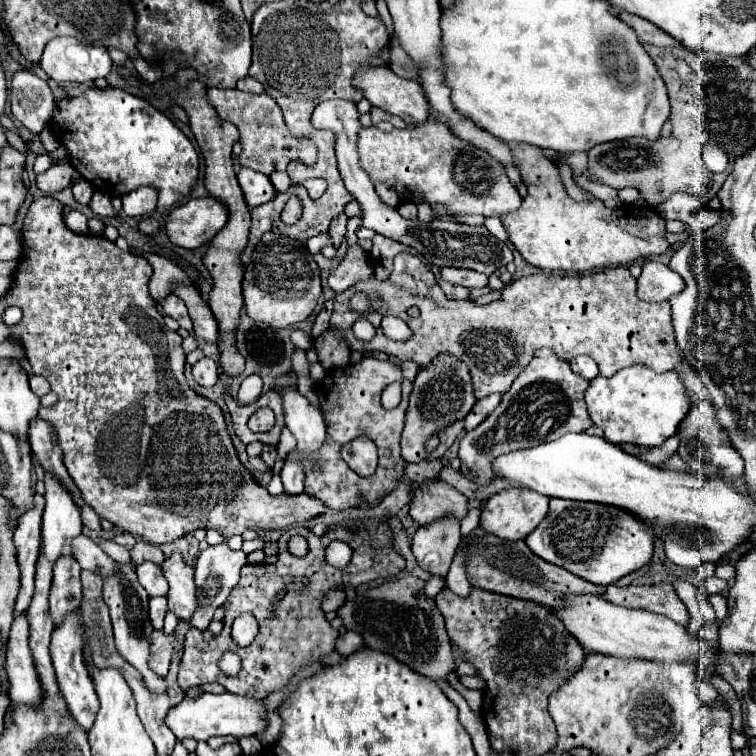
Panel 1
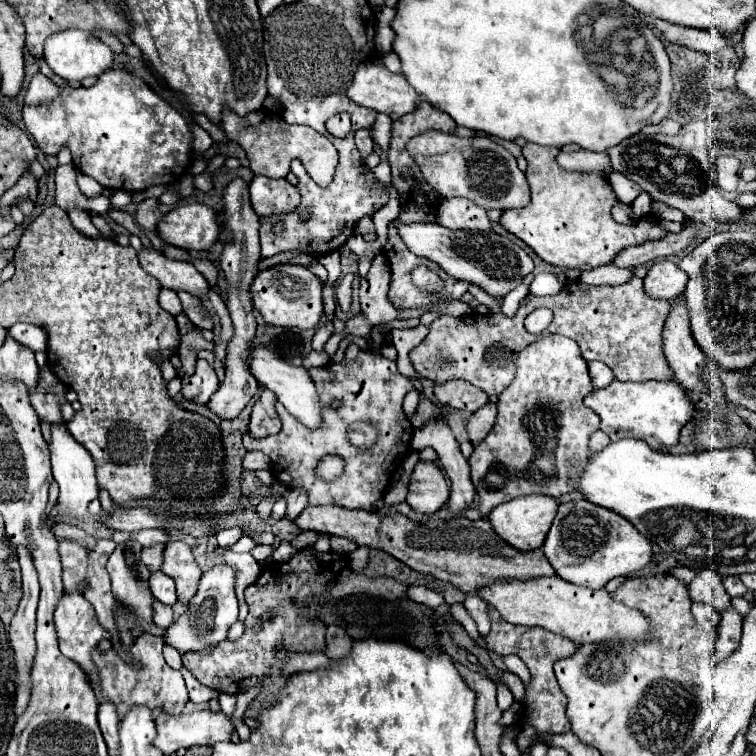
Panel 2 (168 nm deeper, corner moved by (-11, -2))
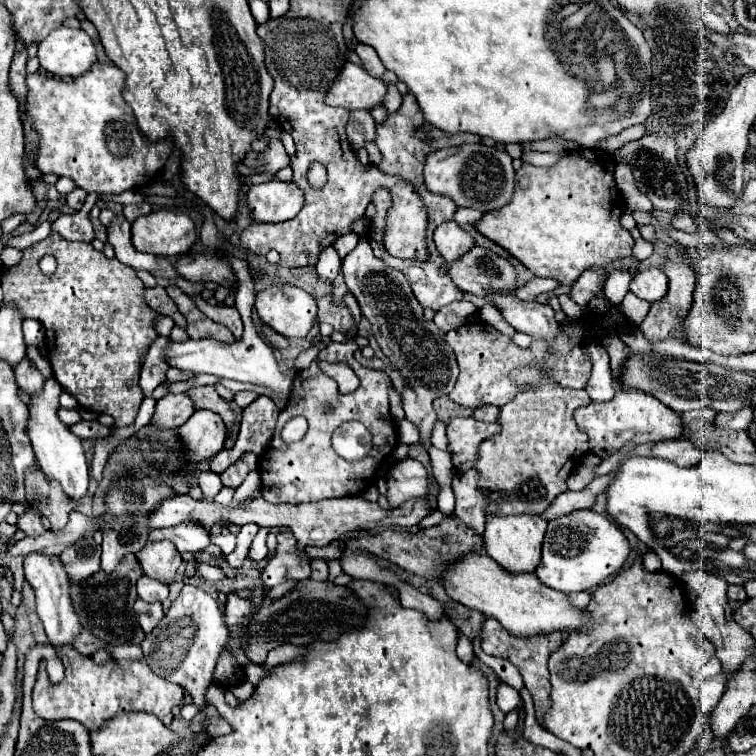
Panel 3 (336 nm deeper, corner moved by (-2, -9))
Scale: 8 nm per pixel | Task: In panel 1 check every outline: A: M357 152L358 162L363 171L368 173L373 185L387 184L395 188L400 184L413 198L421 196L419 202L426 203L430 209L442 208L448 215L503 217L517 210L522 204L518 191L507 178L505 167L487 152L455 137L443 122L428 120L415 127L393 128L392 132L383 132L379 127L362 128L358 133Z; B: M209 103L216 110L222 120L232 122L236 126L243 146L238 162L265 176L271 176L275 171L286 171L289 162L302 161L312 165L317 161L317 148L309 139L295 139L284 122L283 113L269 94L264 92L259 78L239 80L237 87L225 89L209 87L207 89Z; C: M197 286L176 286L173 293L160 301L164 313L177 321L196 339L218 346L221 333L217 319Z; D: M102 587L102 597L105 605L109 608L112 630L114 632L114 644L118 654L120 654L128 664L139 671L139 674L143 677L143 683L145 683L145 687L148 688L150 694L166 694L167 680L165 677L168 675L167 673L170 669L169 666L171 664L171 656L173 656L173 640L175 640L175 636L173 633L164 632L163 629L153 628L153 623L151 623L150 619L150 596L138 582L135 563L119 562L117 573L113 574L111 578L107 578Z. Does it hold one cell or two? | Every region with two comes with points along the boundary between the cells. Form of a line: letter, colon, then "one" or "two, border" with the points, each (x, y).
A: one
B: two, border (235, 87), (251, 93), (263, 92)
C: two, border (171, 293), (178, 295), (186, 306), (192, 322), (192, 334)
D: two, border (154, 629), (149, 646), (148, 665), (156, 673), (164, 677)

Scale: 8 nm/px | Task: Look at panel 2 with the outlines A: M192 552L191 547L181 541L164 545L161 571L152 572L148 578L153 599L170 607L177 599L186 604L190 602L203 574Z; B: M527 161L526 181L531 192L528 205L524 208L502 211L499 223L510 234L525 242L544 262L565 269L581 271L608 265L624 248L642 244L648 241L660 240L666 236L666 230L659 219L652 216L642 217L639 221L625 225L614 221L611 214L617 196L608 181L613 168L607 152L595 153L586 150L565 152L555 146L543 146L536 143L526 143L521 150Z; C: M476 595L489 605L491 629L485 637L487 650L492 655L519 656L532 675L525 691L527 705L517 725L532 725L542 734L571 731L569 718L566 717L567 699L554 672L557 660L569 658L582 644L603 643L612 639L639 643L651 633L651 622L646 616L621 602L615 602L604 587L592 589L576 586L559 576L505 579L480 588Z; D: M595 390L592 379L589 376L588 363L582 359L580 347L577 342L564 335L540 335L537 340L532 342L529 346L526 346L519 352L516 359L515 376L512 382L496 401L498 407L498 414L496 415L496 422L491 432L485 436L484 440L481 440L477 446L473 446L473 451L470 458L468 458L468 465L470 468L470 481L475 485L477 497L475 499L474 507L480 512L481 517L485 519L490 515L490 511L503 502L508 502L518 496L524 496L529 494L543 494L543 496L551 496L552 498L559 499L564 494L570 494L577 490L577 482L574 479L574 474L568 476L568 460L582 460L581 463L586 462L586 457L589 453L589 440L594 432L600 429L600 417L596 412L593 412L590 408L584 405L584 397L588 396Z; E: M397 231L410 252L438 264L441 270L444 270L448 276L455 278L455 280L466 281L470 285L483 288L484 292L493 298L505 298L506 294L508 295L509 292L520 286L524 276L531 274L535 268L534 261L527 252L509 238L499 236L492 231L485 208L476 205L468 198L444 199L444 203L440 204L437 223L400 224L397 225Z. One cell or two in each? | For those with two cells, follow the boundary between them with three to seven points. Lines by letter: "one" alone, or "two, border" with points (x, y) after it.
A: two, border (161, 571), (173, 581), (177, 598)
B: two, border (559, 149), (555, 155), (555, 161), (561, 167), (569, 170), (593, 171), (607, 178)
C: two, border (489, 606), (491, 605), (510, 623), (542, 627), (554, 631), (568, 637), (577, 646)
D: one
E: two, border (436, 223), (440, 223), (453, 230), (491, 229)

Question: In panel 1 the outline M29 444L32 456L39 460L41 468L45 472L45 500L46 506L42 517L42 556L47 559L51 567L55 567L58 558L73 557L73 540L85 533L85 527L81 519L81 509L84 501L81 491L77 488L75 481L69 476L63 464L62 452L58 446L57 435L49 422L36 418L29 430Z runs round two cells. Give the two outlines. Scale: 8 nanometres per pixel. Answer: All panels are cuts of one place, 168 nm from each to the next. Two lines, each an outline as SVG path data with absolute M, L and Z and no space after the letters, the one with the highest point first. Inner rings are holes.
M36 418L29 430L29 444L32 456L39 460L41 468L46 474L56 475L59 482L71 495L75 505L83 509L84 501L81 491L77 488L75 481L69 476L63 464L62 452L58 446L57 435L49 422Z
M46 474L44 483L46 506L42 517L41 554L51 567L55 567L58 558L73 557L73 540L80 537L80 534L85 533L86 530L81 519L81 509L75 505L75 501L72 500L71 495L56 475Z

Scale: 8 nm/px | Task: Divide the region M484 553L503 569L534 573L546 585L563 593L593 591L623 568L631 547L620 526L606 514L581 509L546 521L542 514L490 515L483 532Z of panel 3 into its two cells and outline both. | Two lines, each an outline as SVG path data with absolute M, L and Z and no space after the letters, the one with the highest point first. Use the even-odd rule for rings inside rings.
M581 509L548 521L542 557L534 575L547 587L563 593L593 591L618 574L631 547L620 526L606 514Z
M542 514L490 515L483 532L484 553L503 569L514 573L534 573L542 557L542 544L548 521Z

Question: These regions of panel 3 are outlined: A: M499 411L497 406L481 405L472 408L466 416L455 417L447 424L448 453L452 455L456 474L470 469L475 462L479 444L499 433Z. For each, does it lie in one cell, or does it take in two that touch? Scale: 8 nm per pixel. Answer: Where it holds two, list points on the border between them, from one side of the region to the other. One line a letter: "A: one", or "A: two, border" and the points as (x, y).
A: two, border (467, 414), (477, 420), (496, 422)

